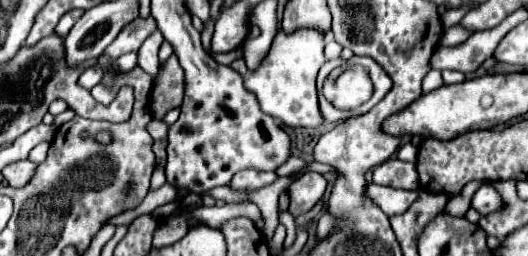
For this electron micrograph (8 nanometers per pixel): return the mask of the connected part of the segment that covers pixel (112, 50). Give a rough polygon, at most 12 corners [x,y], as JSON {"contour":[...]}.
{"contour":[[135,19],[103,55],[117,59],[137,51],[155,19]]}

